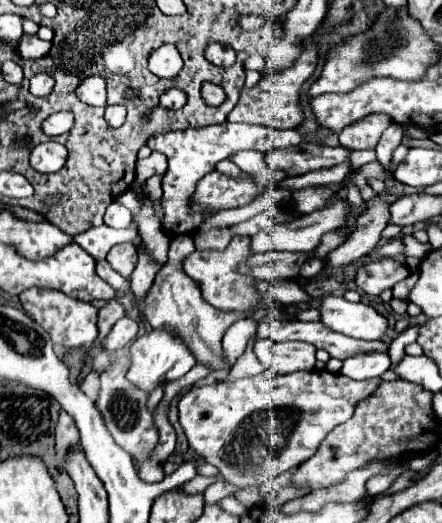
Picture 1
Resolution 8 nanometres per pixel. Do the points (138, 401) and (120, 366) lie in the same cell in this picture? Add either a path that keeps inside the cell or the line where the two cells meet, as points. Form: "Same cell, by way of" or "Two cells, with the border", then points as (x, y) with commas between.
Same cell, by way of (123, 383)

